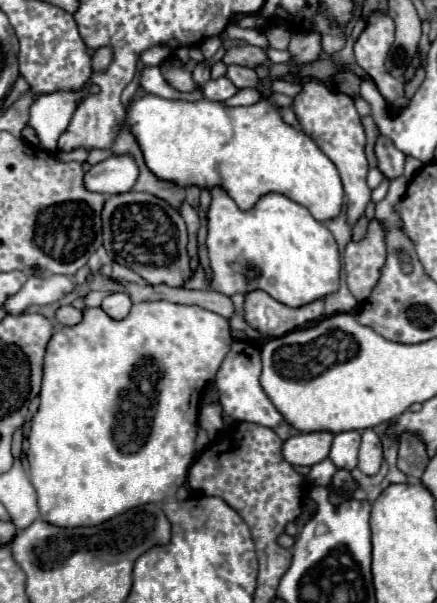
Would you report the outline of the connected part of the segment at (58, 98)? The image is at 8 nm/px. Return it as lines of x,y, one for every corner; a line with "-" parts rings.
56,91
56,93
44,95
32,103
28,125
36,129
36,133
40,137
40,145
46,151
50,151
50,153
56,151
58,135
68,127
80,97
82,97
80,91
76,91
76,93

